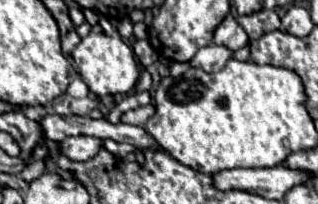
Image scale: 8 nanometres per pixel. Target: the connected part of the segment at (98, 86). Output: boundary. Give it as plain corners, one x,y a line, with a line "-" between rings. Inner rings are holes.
98,24
74,48
72,60
74,60
74,66
76,66
78,74
82,76
82,80
88,84
88,88
96,96
128,94
134,88
134,84
138,82
138,76
140,76
132,48
118,36
118,32
114,32
114,36
108,36
102,30
102,26
98,26

